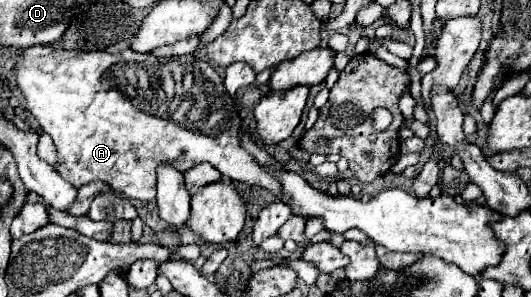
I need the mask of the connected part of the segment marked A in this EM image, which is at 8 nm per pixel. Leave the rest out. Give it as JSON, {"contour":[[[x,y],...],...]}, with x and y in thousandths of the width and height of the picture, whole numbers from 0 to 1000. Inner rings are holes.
{"contour":[[[60,155],[60,162],[49,162],[38,189],[34,189],[34,222],[30,222],[30,263],[34,263],[34,283],[38,283],[38,303],[49,330],[49,357],[53,370],[60,377],[60,391],[68,391],[68,404],[75,411],[79,438],[87,451],[98,458],[102,471],[102,492],[109,505],[109,579],[113,593],[121,593],[121,606],[132,606],[132,620],[139,633],[151,633],[166,613],[177,613],[177,606],[192,606],[200,613],[215,646],[226,646],[234,653],[237,667],[245,673],[267,673],[267,680],[290,680],[294,673],[294,566],[301,552],[324,552],[335,579],[354,579],[354,566],[365,566],[369,552],[380,552],[380,545],[392,545],[399,552],[414,586],[429,593],[433,606],[441,613],[456,613],[456,620],[467,620],[467,626],[486,626],[486,633],[497,633],[505,646],[512,646],[524,673],[539,680],[550,714],[557,727],[573,727],[573,734],[606,734],[610,741],[610,768],[621,774],[621,781],[633,781],[633,788],[648,788],[652,774],[659,768],[674,768],[682,774],[693,801],[701,801],[708,822],[719,822],[727,828],[731,842],[742,842],[742,848],[806,848],[806,855],[817,855],[825,869],[832,869],[836,882],[844,889],[859,889],[866,909],[874,909],[878,923],[885,929],[904,929],[904,916],[911,916],[911,902],[919,896],[934,896],[942,889],[942,862],[949,862],[949,822],[942,822],[942,808],[934,808],[923,754],[927,747],[938,747],[945,734],[945,721],[923,707],[919,694],[874,694],[874,687],[863,687],[851,660],[825,660],[825,667],[780,667],[772,653],[765,653],[761,640],[750,640],[750,633],[734,633],[734,640],[719,640],[708,667],[701,667],[697,680],[682,680],[682,673],[670,673],[663,660],[625,660],[618,646],[603,646],[595,633],[588,633],[565,586],[557,579],[546,579],[546,572],[516,572],[508,559],[493,559],[478,539],[478,525],[456,498],[452,485],[452,431],[456,431],[456,404],[448,397],[444,384],[444,364],[441,364],[441,337],[433,330],[433,316],[426,310],[422,296],[422,276],[418,263],[411,256],[411,242],[399,229],[395,209],[380,202],[380,195],[369,195],[362,182],[350,182],[350,189],[324,189],[324,195],[294,195],[286,182],[256,182],[249,168],[234,168],[234,175],[222,175],[222,182],[203,182],[203,175],[124,175],[124,168],[102,168],[94,155]],[[384,337],[384,384],[358,384],[369,357],[369,343]]]}

